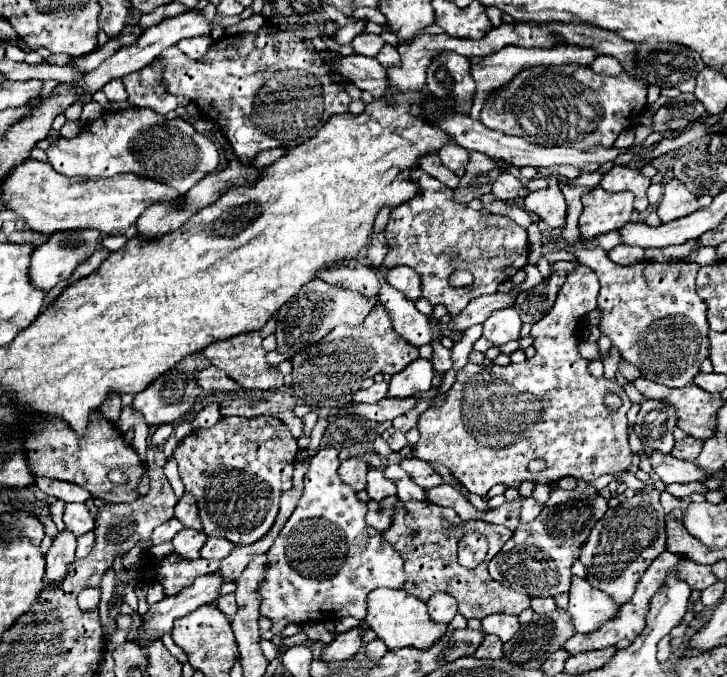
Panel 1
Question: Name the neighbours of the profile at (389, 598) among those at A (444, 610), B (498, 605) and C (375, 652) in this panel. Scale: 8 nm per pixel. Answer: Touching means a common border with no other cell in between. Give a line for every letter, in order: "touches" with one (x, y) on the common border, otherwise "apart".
A: touches (432, 618)
B: touches (415, 595)
C: touches (384, 642)

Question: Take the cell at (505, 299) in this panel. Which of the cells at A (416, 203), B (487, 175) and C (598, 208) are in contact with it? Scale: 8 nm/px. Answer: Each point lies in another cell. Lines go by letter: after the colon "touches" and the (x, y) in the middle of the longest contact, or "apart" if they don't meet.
A: touches (472, 299)
B: apart
C: apart

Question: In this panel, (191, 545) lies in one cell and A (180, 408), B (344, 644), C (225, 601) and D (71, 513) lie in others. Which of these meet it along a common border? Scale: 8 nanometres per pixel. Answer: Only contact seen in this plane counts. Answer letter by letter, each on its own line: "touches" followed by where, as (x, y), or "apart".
A: apart
B: apart
C: apart
D: apart

